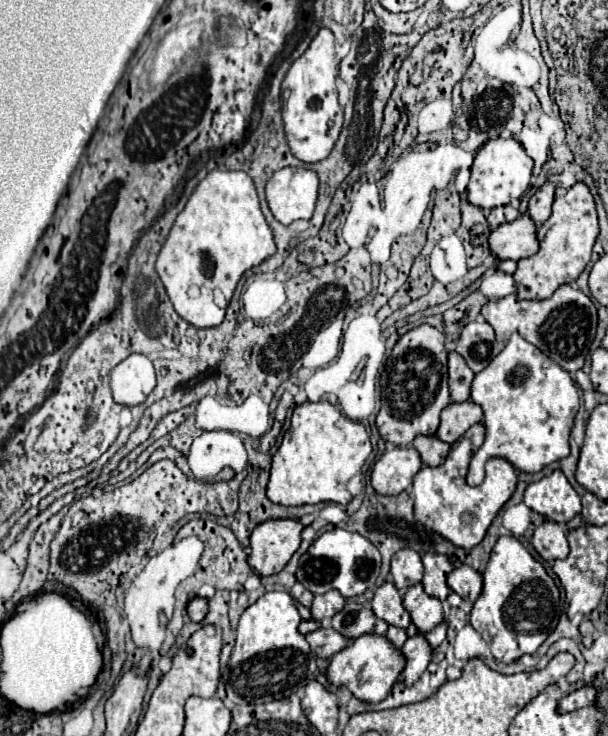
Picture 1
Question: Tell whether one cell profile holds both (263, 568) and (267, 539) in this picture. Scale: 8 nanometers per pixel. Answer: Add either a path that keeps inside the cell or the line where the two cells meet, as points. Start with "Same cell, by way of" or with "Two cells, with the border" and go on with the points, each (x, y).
Same cell, by way of (268, 561), (267, 546)

